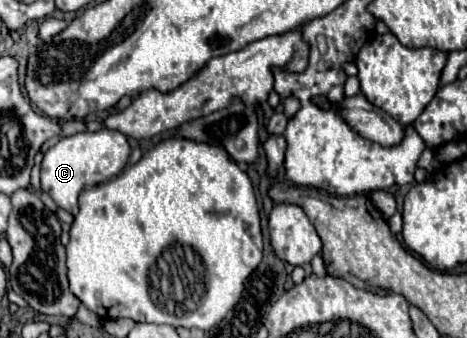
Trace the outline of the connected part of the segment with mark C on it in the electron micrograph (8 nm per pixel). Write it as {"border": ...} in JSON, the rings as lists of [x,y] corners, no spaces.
{"border":[[[100,129],[96,133],[76,133],[70,137],[62,137],[54,147],[50,147],[42,159],[42,191],[50,193],[58,207],[70,211],[72,215],[78,213],[78,195],[86,187],[100,185],[112,177],[116,177],[130,155],[130,143],[126,135],[120,131]]]}

